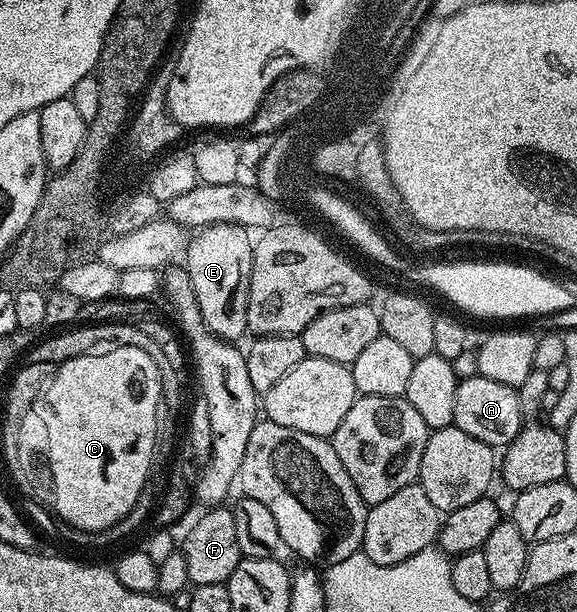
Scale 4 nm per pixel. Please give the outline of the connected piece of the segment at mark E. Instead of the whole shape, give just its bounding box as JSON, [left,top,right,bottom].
[183,224,254,342]

